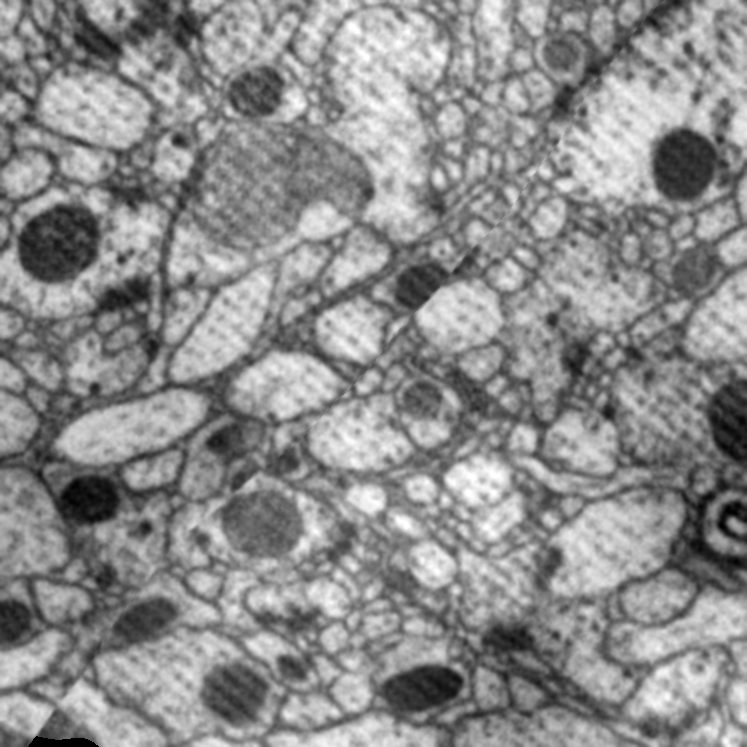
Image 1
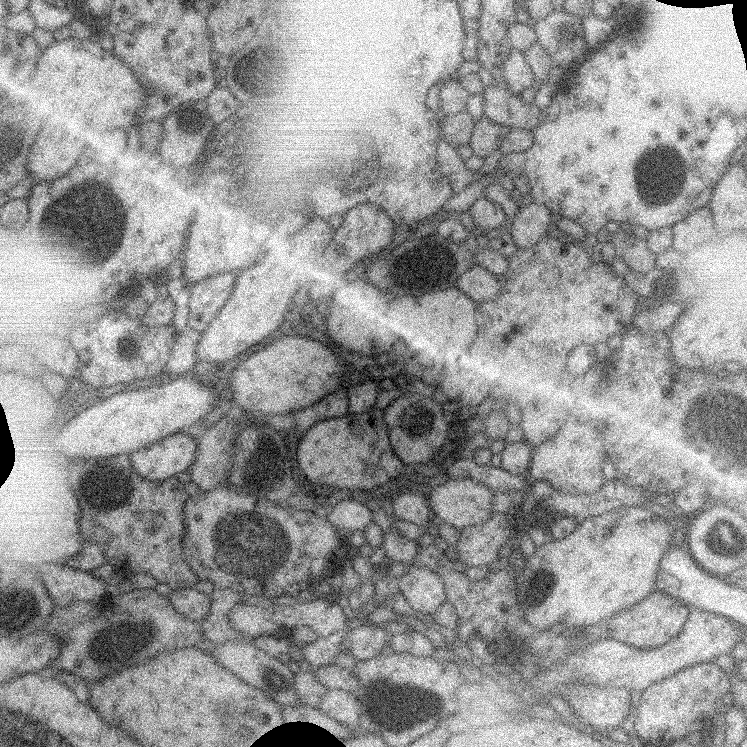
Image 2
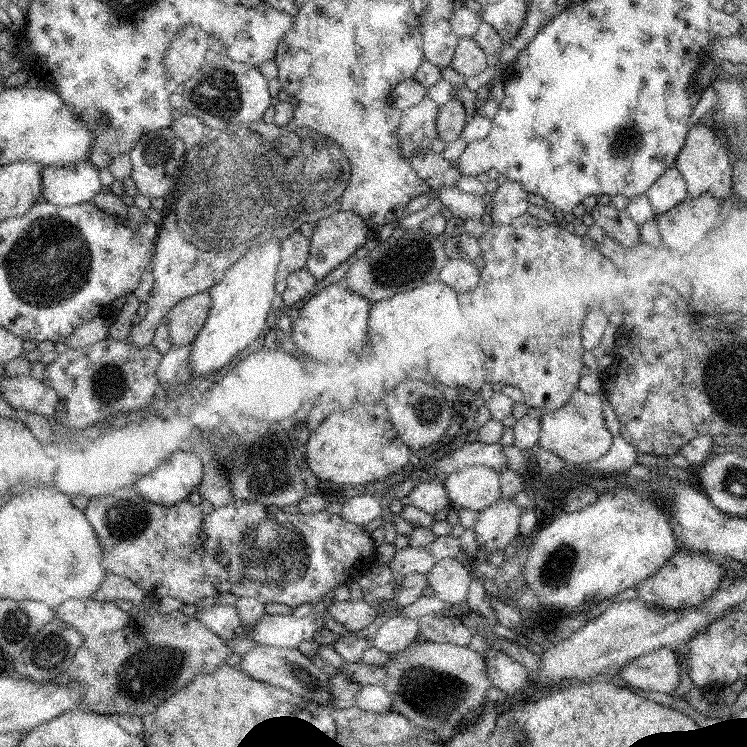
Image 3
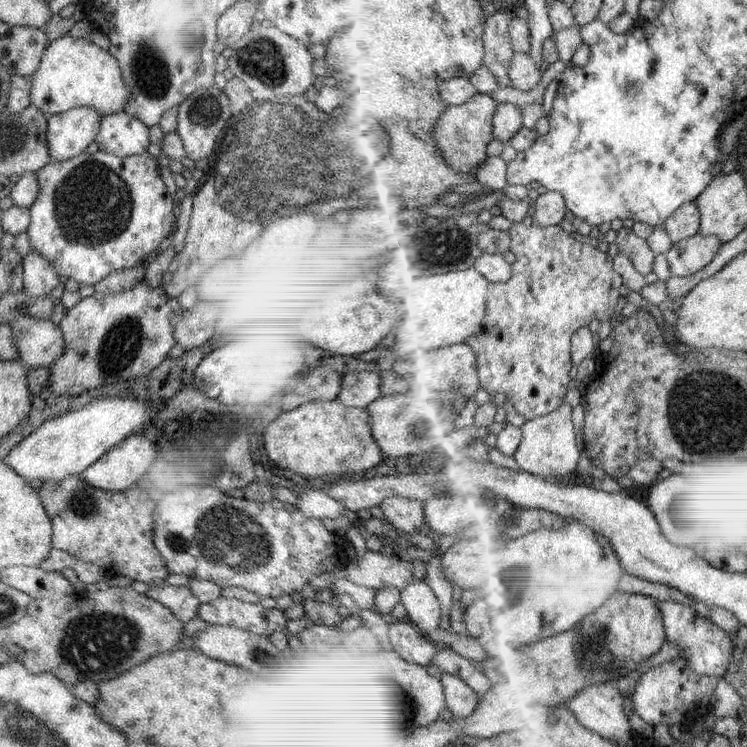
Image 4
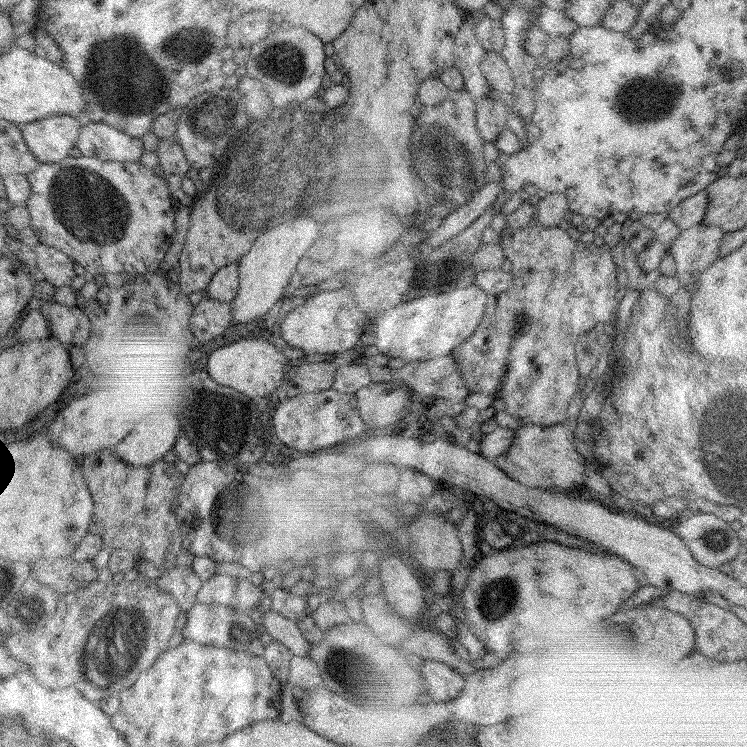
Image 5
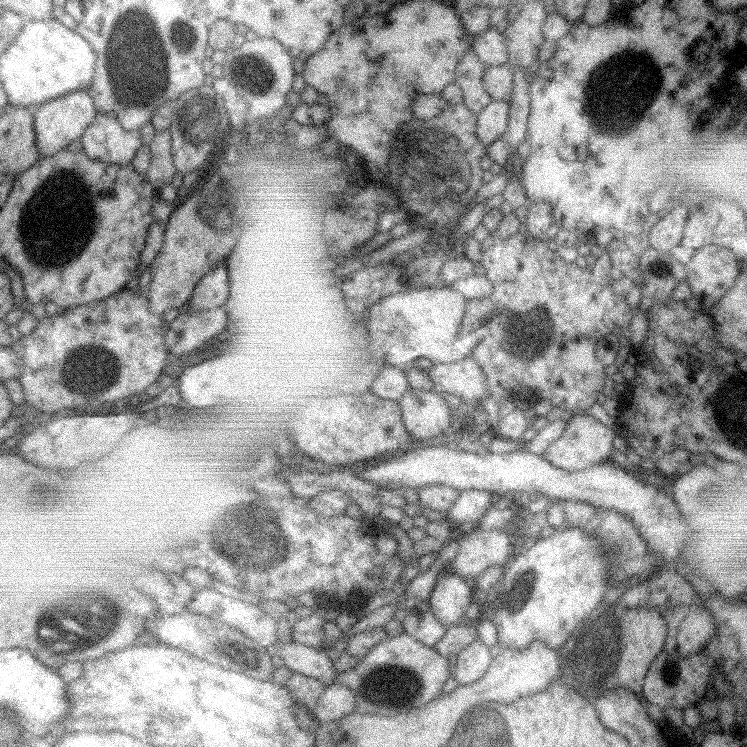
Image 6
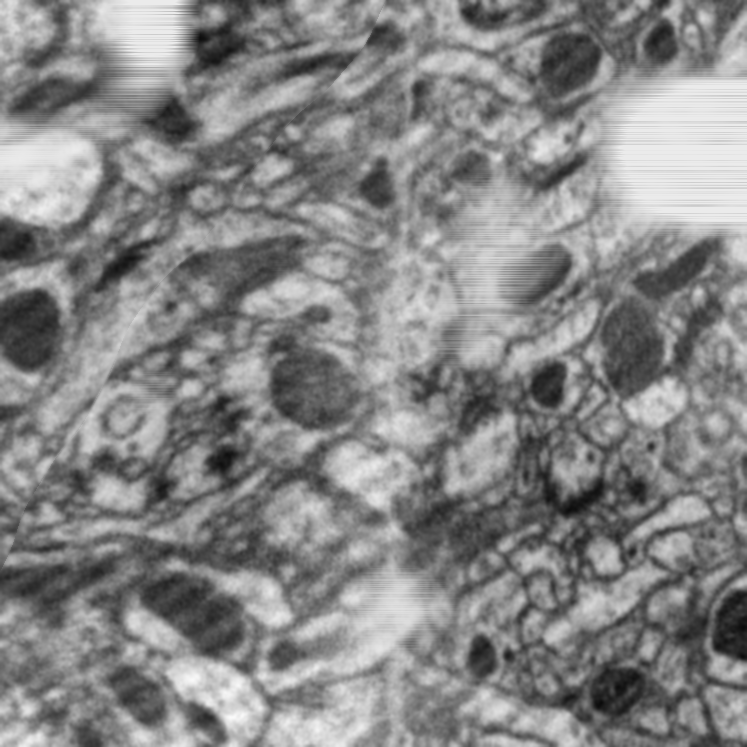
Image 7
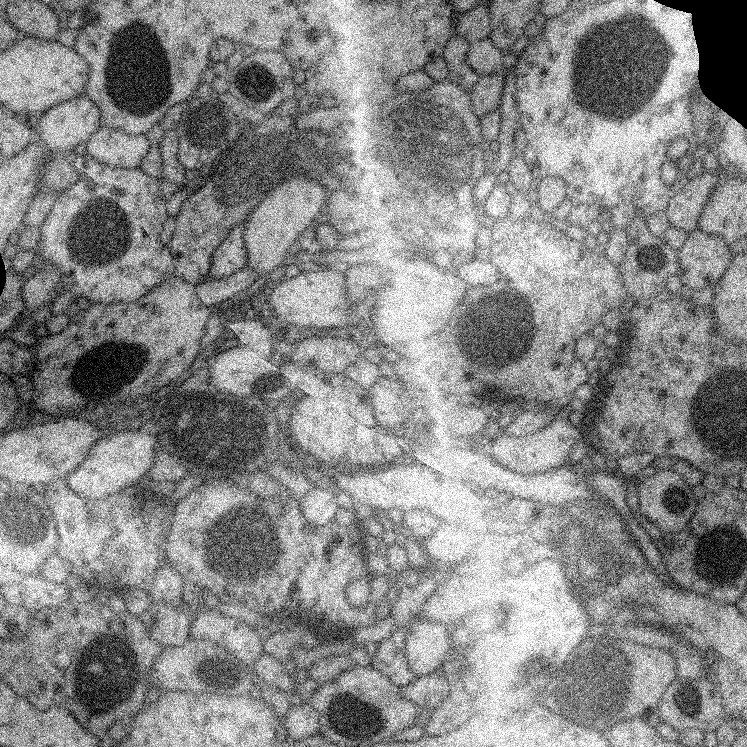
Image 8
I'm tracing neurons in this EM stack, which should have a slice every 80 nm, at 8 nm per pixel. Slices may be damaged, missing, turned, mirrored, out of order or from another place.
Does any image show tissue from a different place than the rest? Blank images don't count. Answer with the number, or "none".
7

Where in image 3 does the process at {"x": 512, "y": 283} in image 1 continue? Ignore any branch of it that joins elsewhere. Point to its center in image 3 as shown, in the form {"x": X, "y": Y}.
{"x": 462, "y": 276}

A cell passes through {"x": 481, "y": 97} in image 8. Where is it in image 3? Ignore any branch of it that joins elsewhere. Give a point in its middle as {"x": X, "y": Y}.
{"x": 451, "y": 124}

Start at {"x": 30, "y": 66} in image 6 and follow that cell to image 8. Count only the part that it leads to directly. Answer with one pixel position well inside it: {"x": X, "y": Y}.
{"x": 36, "y": 74}

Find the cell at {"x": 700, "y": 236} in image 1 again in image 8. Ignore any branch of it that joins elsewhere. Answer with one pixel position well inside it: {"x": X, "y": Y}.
{"x": 684, "y": 212}

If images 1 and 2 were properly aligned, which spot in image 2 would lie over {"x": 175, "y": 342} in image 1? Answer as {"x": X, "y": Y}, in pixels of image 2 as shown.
{"x": 196, "y": 331}

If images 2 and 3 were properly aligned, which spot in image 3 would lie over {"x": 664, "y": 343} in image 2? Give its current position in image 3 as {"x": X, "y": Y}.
{"x": 675, "y": 301}

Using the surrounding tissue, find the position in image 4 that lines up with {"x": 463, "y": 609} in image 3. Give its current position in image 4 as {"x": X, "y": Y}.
{"x": 436, "y": 632}

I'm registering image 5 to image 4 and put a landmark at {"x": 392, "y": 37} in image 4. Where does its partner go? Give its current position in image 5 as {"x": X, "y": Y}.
{"x": 387, "y": 45}

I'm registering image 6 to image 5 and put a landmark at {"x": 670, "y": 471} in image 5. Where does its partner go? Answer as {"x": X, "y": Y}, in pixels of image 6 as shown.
{"x": 682, "y": 429}

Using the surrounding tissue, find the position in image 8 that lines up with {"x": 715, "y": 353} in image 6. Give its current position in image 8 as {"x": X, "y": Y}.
{"x": 697, "y": 349}

